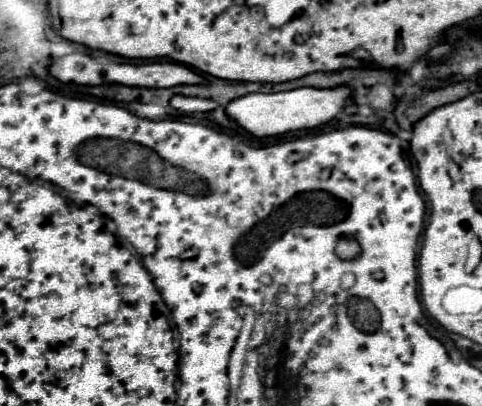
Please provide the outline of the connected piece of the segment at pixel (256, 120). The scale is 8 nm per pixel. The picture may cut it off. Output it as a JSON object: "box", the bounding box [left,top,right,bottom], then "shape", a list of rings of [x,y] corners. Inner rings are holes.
{"box":[226,87,350,137],"shape":[[[302,87],[292,91],[280,91],[280,93],[250,93],[250,95],[238,97],[226,107],[226,113],[252,135],[270,137],[270,135],[280,135],[286,131],[312,129],[312,127],[324,125],[330,119],[334,119],[348,103],[350,103],[350,89]]]}

